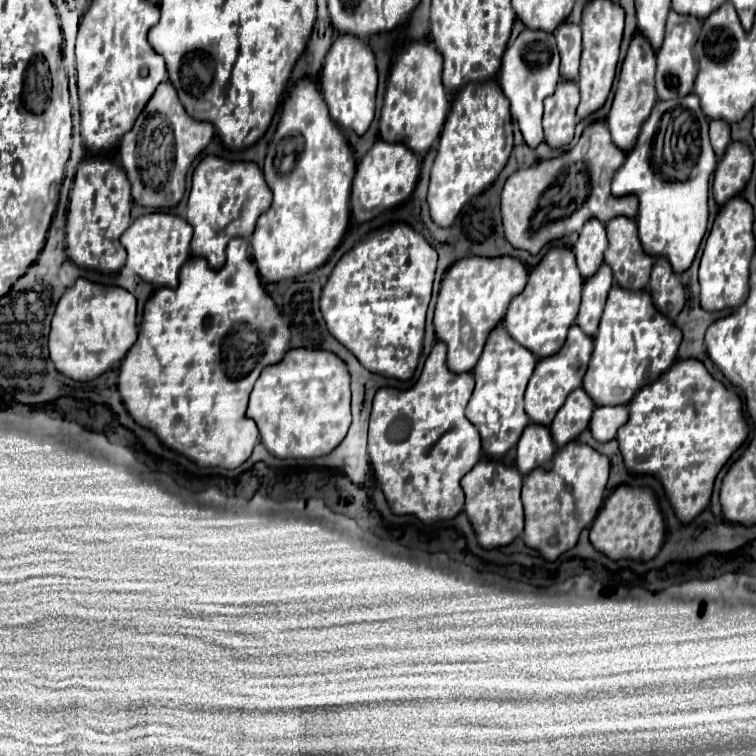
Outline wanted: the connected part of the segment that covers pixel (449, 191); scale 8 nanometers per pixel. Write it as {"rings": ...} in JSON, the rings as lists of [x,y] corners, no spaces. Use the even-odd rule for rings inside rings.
{"rings":[[[496,80],[464,86],[452,102],[430,174],[428,208],[440,228],[450,228],[462,206],[494,184],[510,158],[512,146],[510,106]]]}

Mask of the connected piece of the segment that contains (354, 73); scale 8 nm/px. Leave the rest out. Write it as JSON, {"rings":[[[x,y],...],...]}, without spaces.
{"rings":[[[340,34],[330,52],[326,54],[324,68],[320,74],[320,88],[324,102],[330,110],[330,118],[342,126],[352,130],[358,136],[364,136],[364,132],[370,128],[374,120],[376,110],[376,88],[378,88],[378,72],[376,72],[376,60],[366,42],[360,42],[356,36]]]}

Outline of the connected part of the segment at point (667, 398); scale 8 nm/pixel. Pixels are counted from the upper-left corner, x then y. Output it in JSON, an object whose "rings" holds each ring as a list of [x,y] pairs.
{"rings":[[[676,360],[668,374],[632,398],[628,410],[630,418],[616,436],[626,468],[656,476],[678,520],[690,524],[706,510],[718,472],[748,438],[738,394],[714,380],[700,360]]]}

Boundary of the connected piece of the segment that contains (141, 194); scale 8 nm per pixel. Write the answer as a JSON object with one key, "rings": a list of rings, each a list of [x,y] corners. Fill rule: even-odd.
{"rings":[[[170,82],[158,86],[134,128],[124,134],[120,162],[132,184],[132,198],[146,208],[174,208],[186,192],[186,174],[196,156],[210,144],[214,126],[188,118]]]}

